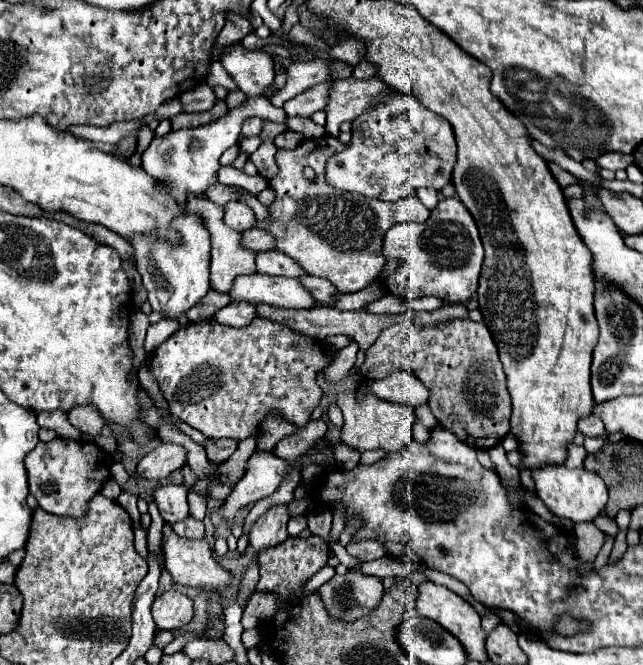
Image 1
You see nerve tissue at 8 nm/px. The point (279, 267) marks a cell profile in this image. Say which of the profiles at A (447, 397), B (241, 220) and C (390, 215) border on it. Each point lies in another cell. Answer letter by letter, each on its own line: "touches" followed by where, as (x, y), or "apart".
A: apart
B: apart
C: touches (292, 259)

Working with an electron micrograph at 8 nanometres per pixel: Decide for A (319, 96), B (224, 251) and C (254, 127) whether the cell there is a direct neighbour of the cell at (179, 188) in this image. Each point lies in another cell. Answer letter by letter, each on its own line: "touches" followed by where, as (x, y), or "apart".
A: touches (285, 111)
B: touches (195, 197)
C: touches (247, 118)

